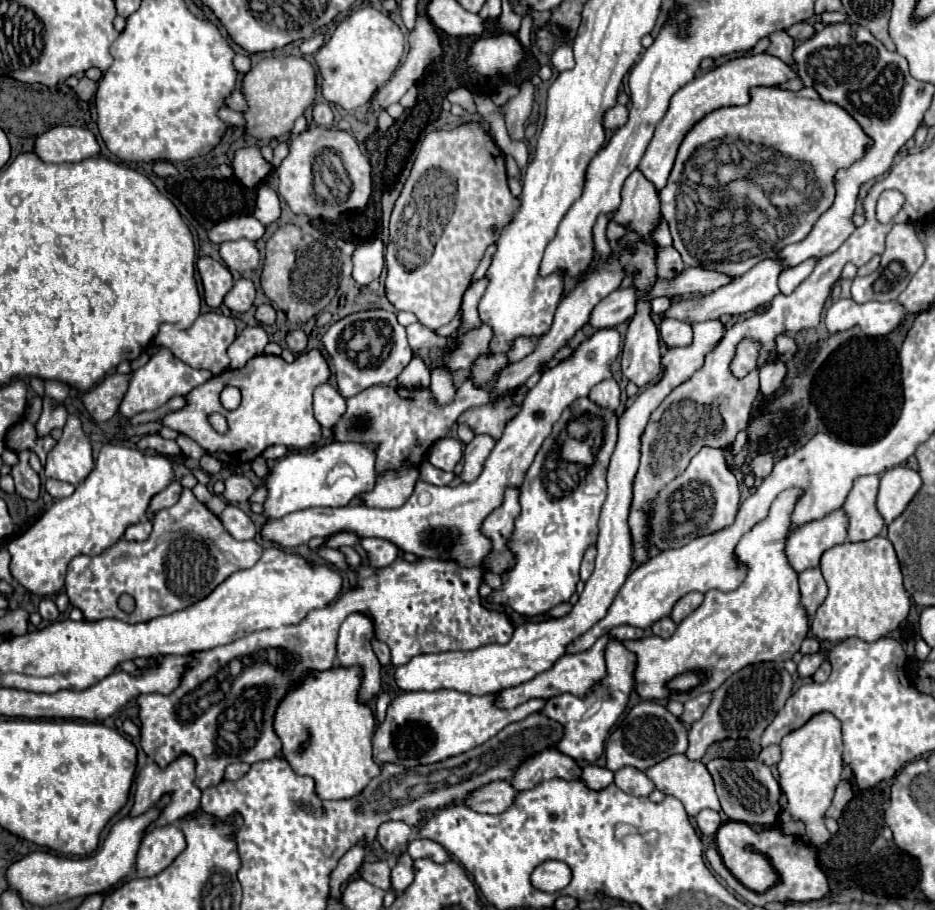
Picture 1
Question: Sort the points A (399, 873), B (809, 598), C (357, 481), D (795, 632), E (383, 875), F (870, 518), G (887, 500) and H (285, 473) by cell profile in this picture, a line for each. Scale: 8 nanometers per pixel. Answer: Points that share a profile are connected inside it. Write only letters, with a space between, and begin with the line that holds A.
A
B
C H
D
E
F
G

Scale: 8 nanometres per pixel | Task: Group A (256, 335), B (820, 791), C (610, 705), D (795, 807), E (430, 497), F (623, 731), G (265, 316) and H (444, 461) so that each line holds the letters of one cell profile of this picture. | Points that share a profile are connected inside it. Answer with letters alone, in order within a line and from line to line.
A
B D
C
E
F
G
H

